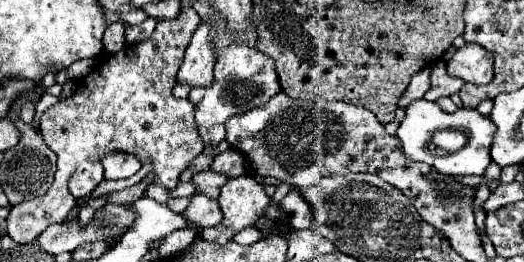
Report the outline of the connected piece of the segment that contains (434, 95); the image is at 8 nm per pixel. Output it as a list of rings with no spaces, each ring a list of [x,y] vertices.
[[[438,60],[434,66],[432,66],[432,88],[426,92],[426,100],[438,100],[442,96],[450,96],[454,92],[458,92],[462,88],[462,80],[456,78],[456,76],[450,76],[448,74],[448,68],[446,68],[446,60]]]

